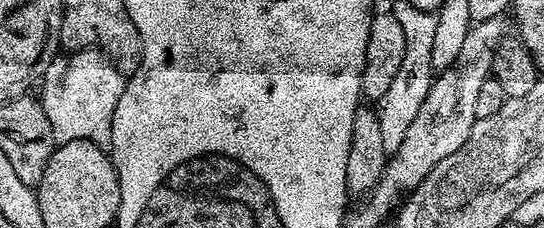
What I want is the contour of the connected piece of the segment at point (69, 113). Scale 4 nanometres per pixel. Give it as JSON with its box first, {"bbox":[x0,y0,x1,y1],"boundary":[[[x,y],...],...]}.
{"bbox":[40,48,127,148],"boundary":[[[78,48],[65,58],[65,56],[59,56],[55,58],[54,63],[49,66],[40,79],[40,90],[42,86],[42,94],[40,93],[40,101],[44,112],[48,116],[48,124],[52,124],[52,136],[54,137],[55,143],[61,144],[63,142],[71,142],[72,140],[88,140],[89,142],[95,142],[98,146],[103,148],[109,147],[110,141],[112,140],[112,116],[116,112],[116,104],[120,104],[120,96],[124,92],[126,87],[127,79],[124,77],[121,70],[117,70],[114,63],[97,48]]]}

